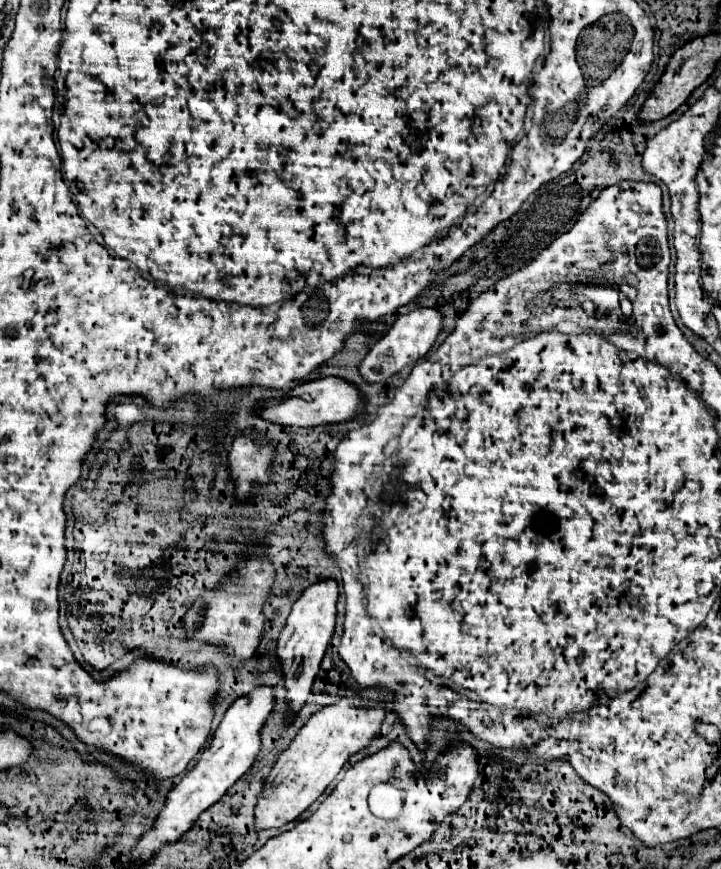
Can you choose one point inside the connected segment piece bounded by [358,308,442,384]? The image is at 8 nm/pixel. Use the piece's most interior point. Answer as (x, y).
(409, 339)

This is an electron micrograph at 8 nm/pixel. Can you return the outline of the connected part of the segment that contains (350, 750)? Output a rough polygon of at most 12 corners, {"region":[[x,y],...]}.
{"region":[[340,698],[280,754],[256,828],[294,822],[386,712]]}

